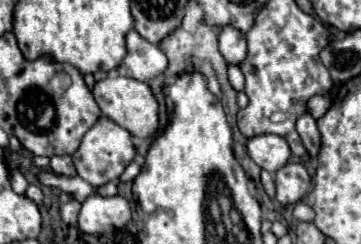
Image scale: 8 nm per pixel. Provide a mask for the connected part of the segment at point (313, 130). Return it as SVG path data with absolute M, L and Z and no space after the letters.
M306 112L302 114L298 120L296 120L296 130L308 150L308 154L312 158L316 158L318 154L318 148L320 148L320 132L318 132L318 126L316 126L316 120Z

